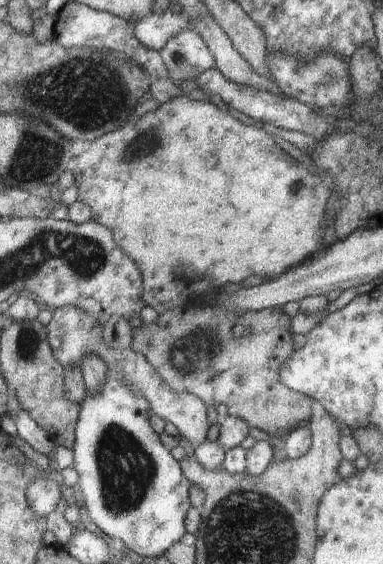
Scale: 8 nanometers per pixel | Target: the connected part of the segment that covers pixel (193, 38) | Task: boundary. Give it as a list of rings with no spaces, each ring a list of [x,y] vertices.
[[[195,29],[180,32],[160,50],[171,79],[192,81],[217,68],[216,56]]]

